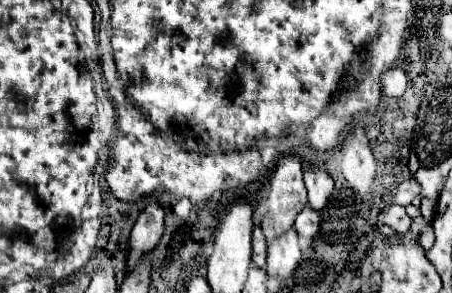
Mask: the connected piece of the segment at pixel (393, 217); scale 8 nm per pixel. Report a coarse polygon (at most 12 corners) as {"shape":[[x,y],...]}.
{"shape":[[392,204],[384,214],[384,224],[398,234],[410,230],[412,218],[404,206]]}

